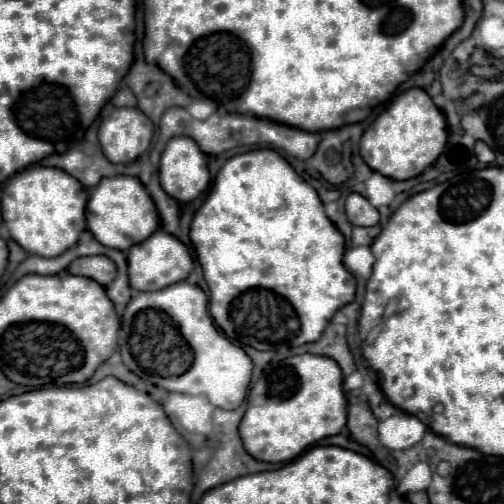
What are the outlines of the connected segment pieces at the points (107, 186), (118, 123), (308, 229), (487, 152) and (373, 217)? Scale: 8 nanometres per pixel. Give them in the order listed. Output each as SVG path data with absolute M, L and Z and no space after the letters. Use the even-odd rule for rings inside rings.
M132 176L102 178L98 186L90 190L86 204L86 224L92 236L106 248L128 250L134 242L146 240L158 228L158 212L142 182Z
M114 108L100 124L98 140L110 162L128 164L148 150L152 134L152 122L138 108Z
M254 150L230 158L212 184L212 190L190 224L204 280L210 290L210 314L216 326L238 346L260 350L264 344L302 346L316 342L334 312L354 300L356 280L344 268L344 236L324 214L318 192L274 150Z
M476 142L474 154L476 154L476 158L478 158L480 162L484 162L484 164L492 164L492 162L494 162L494 152L492 152L484 142Z
M356 192L346 198L346 216L352 226L376 226L380 220L378 210Z

